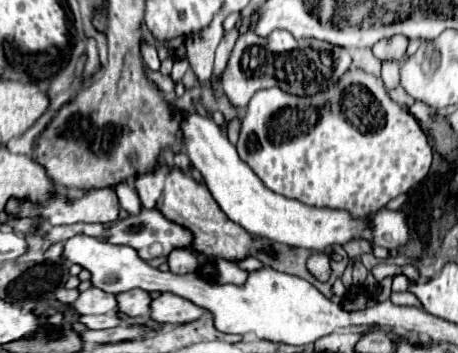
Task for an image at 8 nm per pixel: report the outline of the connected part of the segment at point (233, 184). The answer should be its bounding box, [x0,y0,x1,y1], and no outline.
[181,114,409,252]

